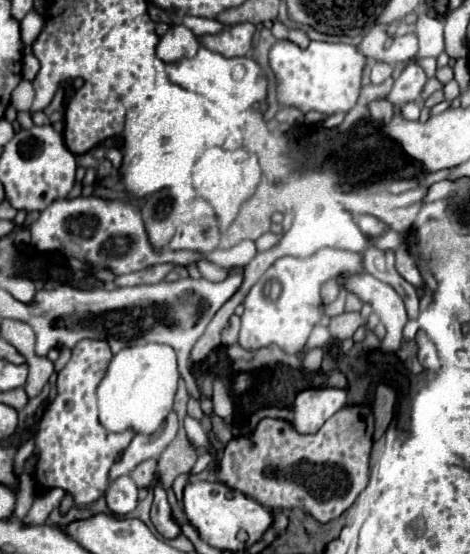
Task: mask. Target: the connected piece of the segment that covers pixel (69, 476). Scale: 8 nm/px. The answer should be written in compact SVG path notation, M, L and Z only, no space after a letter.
M83 340L71 350L67 366L59 372L57 396L43 410L39 428L35 432L35 496L43 496L53 488L61 488L73 496L77 508L87 508L107 492L111 484L109 468L115 462L115 456L123 452L135 436L131 430L119 434L107 432L97 420L95 390L107 372L111 356L111 348L105 340Z

